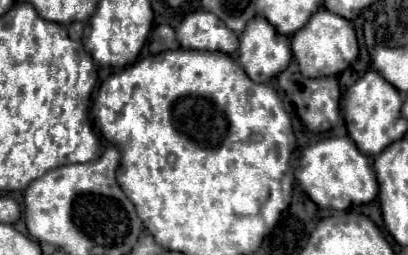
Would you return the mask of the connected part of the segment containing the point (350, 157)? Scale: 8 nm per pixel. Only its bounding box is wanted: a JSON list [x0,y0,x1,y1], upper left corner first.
[295,136,379,210]

